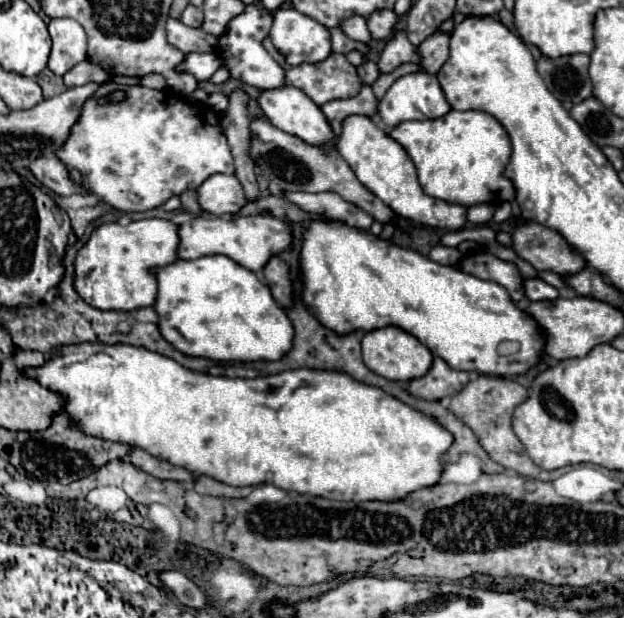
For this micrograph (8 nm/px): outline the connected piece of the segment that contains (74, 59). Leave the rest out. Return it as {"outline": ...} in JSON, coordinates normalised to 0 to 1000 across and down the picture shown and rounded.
{"outline":[[[83,29],[77,39],[83,58],[83,84],[77,110],[99,123],[125,100],[138,97],[138,52],[115,29]]]}

